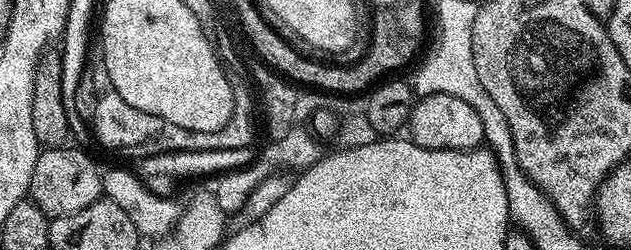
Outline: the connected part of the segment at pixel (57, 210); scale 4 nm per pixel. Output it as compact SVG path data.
M63 145L39 150L36 157L36 169L32 169L30 182L31 203L37 205L46 216L67 215L80 209L88 209L88 205L103 198L102 171L94 164L94 159L78 145Z

